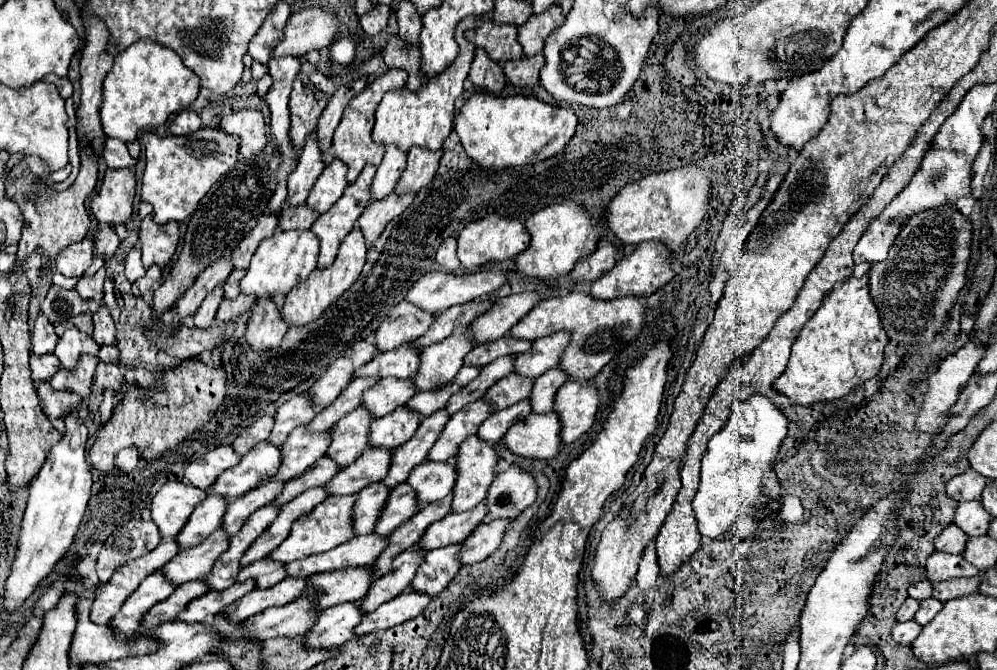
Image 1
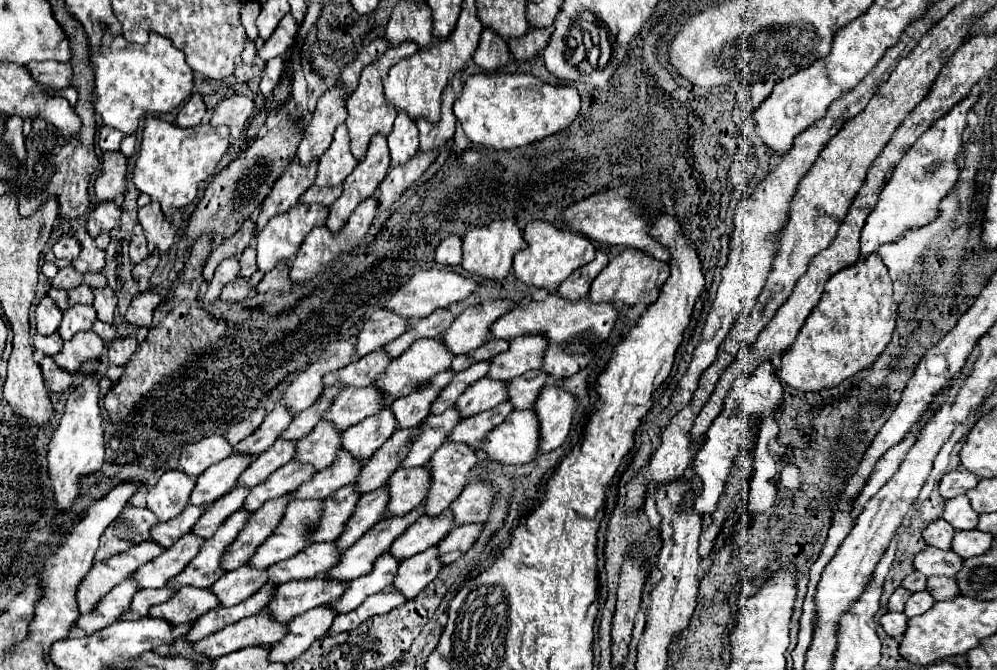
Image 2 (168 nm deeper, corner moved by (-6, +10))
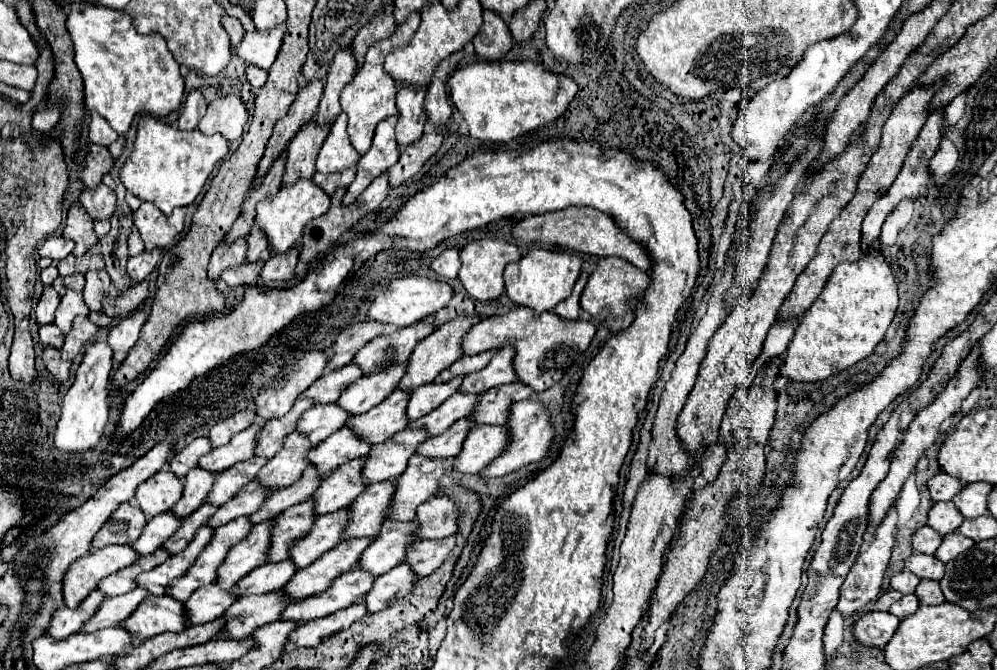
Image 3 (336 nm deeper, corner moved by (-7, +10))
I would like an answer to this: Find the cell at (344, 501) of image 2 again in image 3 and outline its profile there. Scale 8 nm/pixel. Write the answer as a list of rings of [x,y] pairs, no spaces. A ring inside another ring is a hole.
[[[313,501],[291,505],[273,521],[277,521],[277,525],[273,525],[273,545],[269,545],[269,563],[285,561],[293,541],[303,537],[311,529],[315,521]]]

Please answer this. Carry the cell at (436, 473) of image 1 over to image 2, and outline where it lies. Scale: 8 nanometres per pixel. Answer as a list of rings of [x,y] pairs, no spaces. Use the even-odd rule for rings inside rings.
[[[428,467],[416,469],[398,469],[390,481],[390,501],[386,515],[404,515],[410,513],[412,507],[424,503],[428,497]]]

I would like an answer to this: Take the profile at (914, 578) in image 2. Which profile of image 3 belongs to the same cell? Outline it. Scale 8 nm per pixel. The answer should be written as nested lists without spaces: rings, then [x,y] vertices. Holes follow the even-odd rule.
[[[901,571],[901,573],[897,573],[897,575],[891,577],[891,583],[889,583],[889,585],[891,585],[891,589],[907,595],[907,593],[913,593],[913,591],[915,591],[917,581],[921,581],[921,579],[917,579],[913,573]]]

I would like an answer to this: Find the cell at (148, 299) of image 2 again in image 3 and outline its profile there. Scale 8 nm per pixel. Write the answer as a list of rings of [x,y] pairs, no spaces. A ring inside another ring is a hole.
[[[141,281],[141,283],[131,285],[131,289],[127,289],[125,293],[121,293],[121,295],[115,297],[115,299],[105,297],[105,301],[103,301],[103,311],[105,311],[109,317],[123,319],[123,317],[127,317],[129,313],[133,313],[135,309],[139,309],[139,305],[141,305],[147,297],[149,297],[147,281]]]

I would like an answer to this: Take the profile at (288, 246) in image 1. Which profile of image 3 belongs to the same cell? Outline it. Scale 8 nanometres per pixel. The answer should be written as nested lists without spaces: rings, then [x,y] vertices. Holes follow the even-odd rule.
[[[297,179],[293,185],[281,185],[275,195],[265,197],[261,199],[261,203],[257,203],[255,223],[265,231],[273,247],[273,253],[285,253],[299,241],[303,227],[311,219],[321,217],[329,207],[331,207],[331,197],[325,191],[321,191],[321,187],[313,183],[313,179]]]

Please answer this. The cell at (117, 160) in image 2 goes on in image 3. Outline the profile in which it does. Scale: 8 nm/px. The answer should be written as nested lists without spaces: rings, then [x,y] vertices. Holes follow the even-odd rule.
[[[89,145],[89,151],[85,155],[85,169],[81,173],[81,181],[85,187],[93,189],[101,183],[103,175],[109,173],[113,165],[113,157],[109,155],[107,147],[101,147],[101,145]]]

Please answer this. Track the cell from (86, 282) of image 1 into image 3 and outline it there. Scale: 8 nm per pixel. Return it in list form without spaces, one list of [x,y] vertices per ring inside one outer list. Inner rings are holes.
[[[73,203],[67,211],[63,237],[75,241],[73,255],[83,255],[89,247],[97,245],[99,241],[93,231],[93,219],[89,217],[89,213],[85,213],[85,209],[79,203]]]

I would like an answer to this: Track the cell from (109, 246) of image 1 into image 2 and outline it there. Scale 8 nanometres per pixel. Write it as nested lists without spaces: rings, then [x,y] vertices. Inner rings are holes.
[[[106,201],[90,211],[86,229],[92,237],[98,237],[102,231],[116,229],[116,225],[120,225],[120,209],[112,201]]]

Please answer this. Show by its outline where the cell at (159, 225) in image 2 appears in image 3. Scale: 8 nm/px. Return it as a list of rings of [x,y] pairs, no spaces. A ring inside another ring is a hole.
[[[141,203],[141,207],[133,213],[133,223],[143,237],[145,251],[173,245],[175,237],[183,231],[183,215],[175,221],[165,217],[153,203]]]

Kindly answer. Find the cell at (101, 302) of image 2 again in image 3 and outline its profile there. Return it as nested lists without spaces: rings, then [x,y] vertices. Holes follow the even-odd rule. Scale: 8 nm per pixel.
[[[101,269],[101,271],[85,273],[85,279],[87,279],[87,283],[83,287],[83,297],[85,297],[87,307],[91,311],[103,311],[101,301],[103,301],[103,297],[109,295],[109,285],[111,285],[109,275],[105,273],[105,269]]]

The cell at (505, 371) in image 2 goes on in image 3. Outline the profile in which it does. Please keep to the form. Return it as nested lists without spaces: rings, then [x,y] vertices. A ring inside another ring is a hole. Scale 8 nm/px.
[[[513,347],[499,349],[487,367],[483,367],[481,371],[471,373],[463,379],[459,391],[483,393],[491,387],[499,387],[499,385],[507,385],[507,383],[517,381],[515,373],[513,373],[513,353],[515,353]]]

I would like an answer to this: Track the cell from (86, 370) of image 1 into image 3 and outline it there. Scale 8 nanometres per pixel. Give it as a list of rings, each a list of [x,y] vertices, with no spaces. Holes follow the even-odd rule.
[[[77,317],[73,321],[71,331],[65,337],[65,345],[61,349],[61,357],[63,359],[73,359],[83,349],[83,345],[89,343],[91,337],[95,339],[97,331],[99,331],[97,325],[93,325],[93,321],[89,321],[89,317]]]

